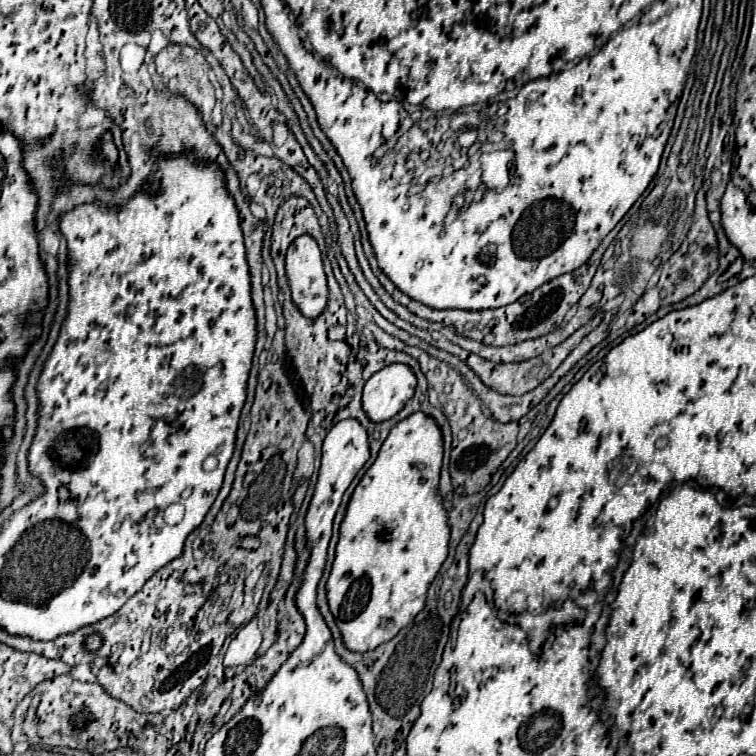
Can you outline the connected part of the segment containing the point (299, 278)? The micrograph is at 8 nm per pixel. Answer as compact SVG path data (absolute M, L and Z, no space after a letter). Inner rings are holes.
M308 234L298 236L286 252L286 276L292 300L308 318L320 316L328 300L328 286L322 254L316 240Z

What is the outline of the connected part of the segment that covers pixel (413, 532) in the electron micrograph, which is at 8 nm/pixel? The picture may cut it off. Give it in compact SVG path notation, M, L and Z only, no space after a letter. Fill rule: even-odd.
M414 412L390 430L378 458L350 498L326 590L330 612L342 632L344 644L354 652L366 652L388 642L424 608L428 586L448 556L450 528L442 498L438 496L442 454L442 432L436 420L424 412Z

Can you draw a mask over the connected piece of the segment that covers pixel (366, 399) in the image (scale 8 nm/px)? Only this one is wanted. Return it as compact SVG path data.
M390 364L376 374L364 386L362 408L370 420L382 422L398 414L412 398L416 388L416 376L406 364Z

